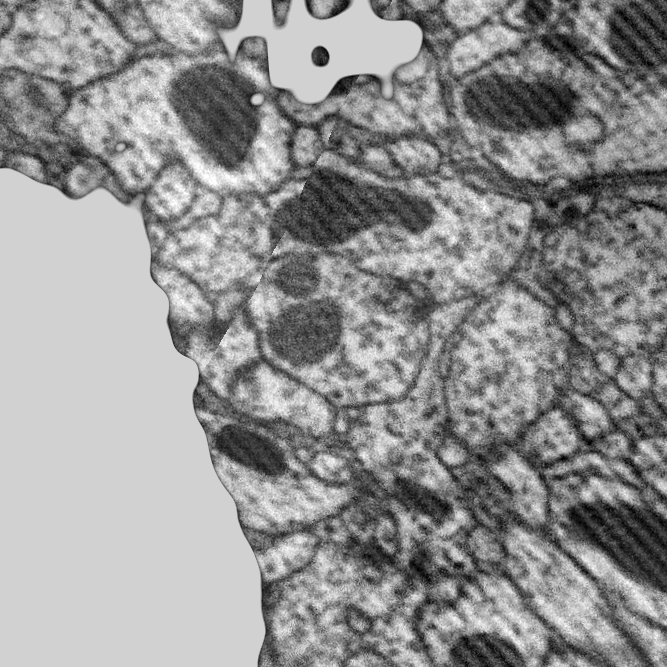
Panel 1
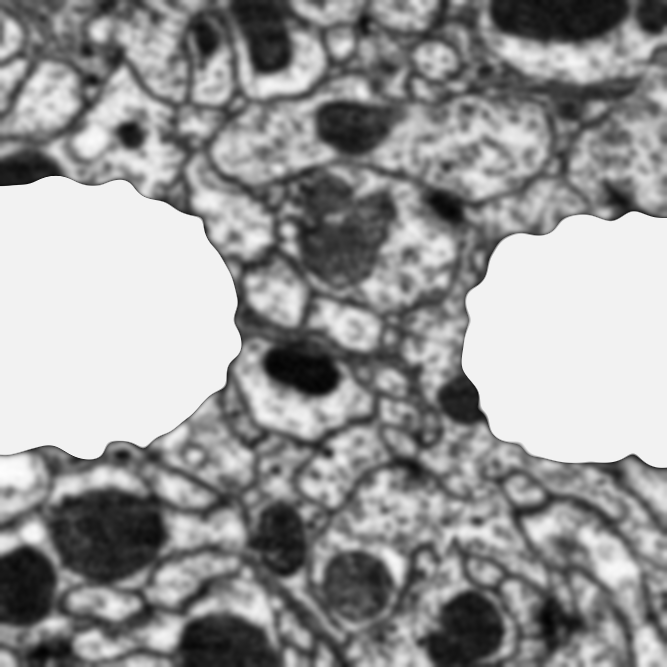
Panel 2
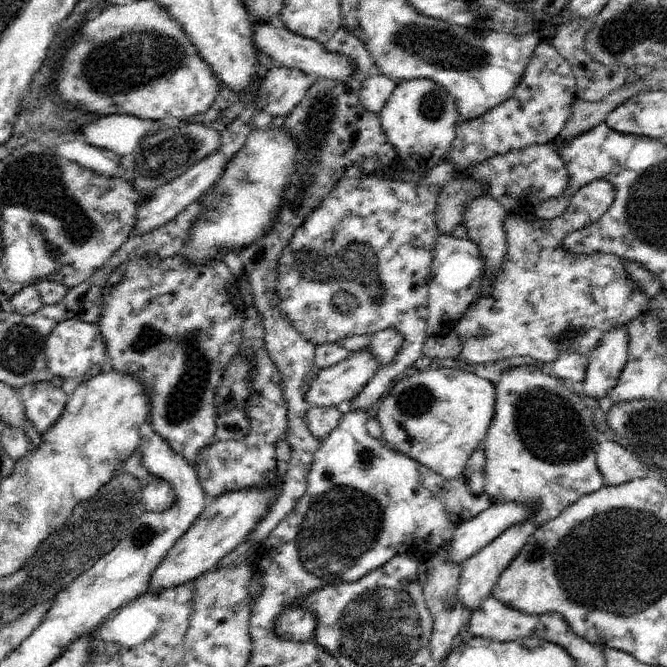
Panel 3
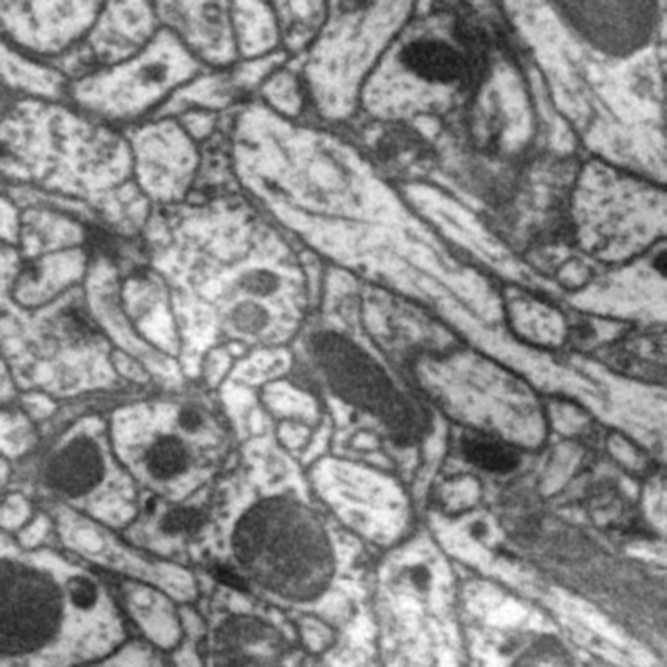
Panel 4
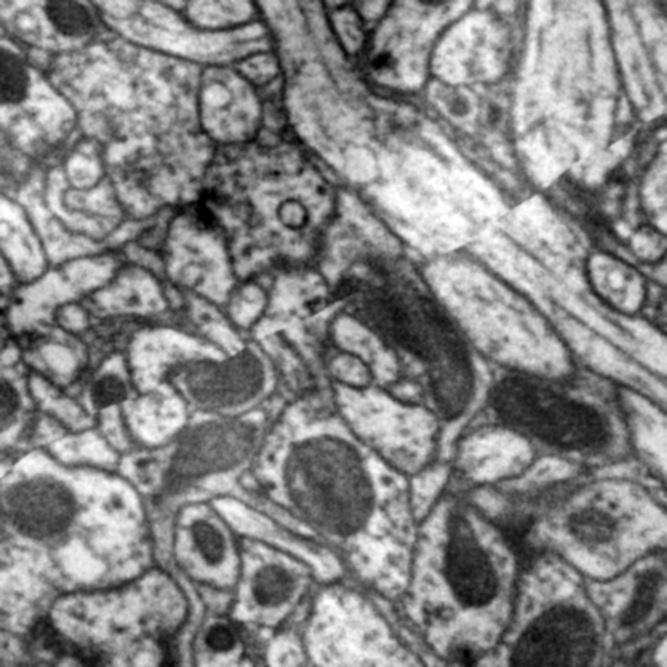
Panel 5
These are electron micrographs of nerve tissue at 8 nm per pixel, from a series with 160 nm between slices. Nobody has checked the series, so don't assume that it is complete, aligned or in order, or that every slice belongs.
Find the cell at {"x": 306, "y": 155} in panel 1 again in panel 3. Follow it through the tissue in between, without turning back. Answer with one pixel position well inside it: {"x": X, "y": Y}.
{"x": 374, "y": 91}

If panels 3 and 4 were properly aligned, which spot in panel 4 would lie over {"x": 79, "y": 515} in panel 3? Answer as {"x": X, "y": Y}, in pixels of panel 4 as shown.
{"x": 544, "y": 502}

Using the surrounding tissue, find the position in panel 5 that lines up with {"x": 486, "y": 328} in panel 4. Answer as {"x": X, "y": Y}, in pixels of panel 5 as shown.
{"x": 555, "y": 288}

